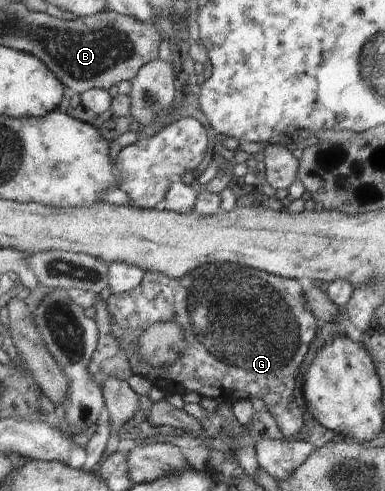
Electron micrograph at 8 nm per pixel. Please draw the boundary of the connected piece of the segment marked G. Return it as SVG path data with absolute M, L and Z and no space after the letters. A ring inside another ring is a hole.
M227 262L205 264L200 268L192 270L191 273L184 275L182 278L175 279L159 272L145 272L142 282L132 290L121 292L118 294L111 294L106 300L107 311L109 313L111 325L110 333L114 335L114 338L118 341L118 347L124 351L124 356L130 363L131 371L133 375L140 375L149 381L153 386L157 386L162 389L167 395L183 395L185 391L195 391L201 397L213 397L213 399L219 399L223 402L231 404L234 401L239 400L251 400L253 398L264 399L267 411L273 416L276 421L280 432L287 438L291 439L295 437L299 430L303 427L303 419L301 419L301 409L297 407L297 403L293 401L293 389L295 389L295 378L299 371L299 365L303 363L303 359L309 351L309 345L311 341L315 339L315 336L319 333L319 321L311 313L308 308L307 302L304 301L304 291L301 285L296 279L286 278L283 276L276 276L255 268L247 266L230 264ZM177 322L185 334L186 352L168 368L151 367L142 363L139 356L136 354L136 341L140 333L143 333L150 325L156 323L171 323Z

